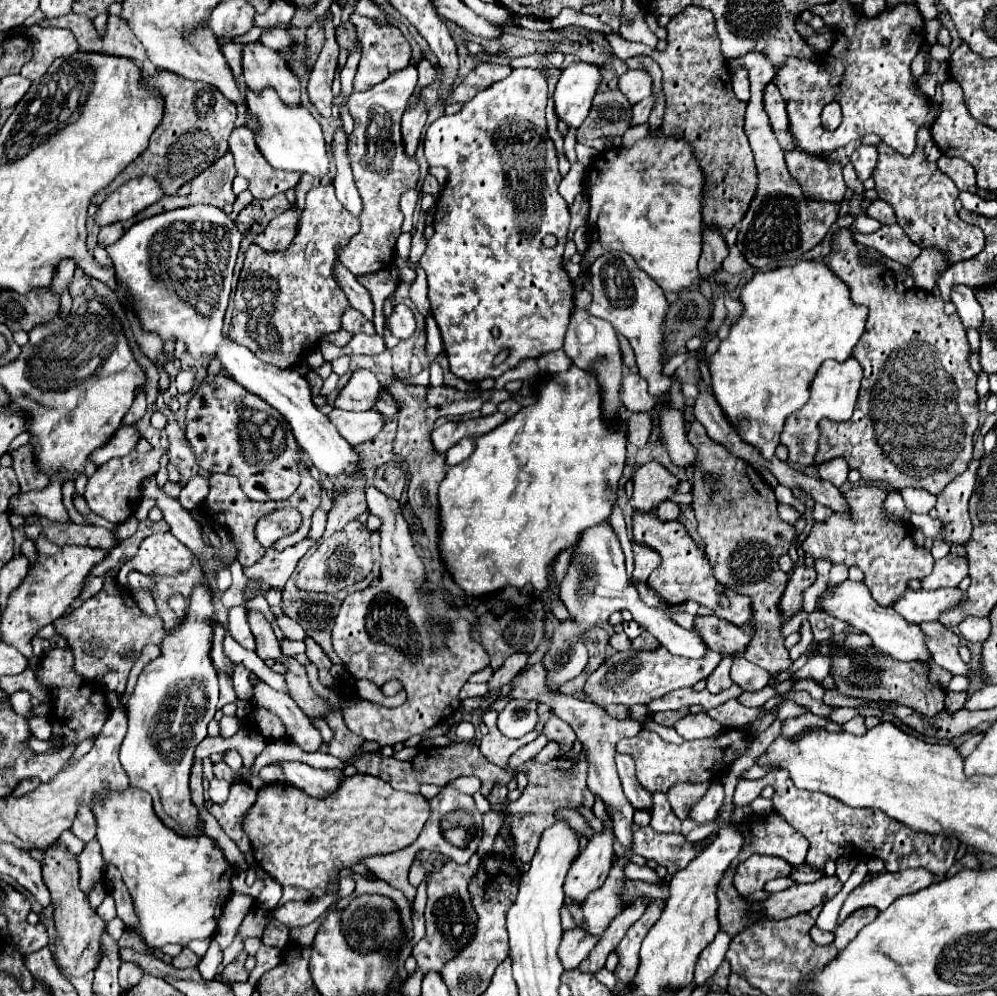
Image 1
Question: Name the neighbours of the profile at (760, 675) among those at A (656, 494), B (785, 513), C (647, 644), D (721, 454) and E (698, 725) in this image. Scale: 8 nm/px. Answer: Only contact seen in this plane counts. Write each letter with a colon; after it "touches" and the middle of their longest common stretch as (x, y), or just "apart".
A: apart
B: apart
C: apart
D: touches (756, 664)
E: apart

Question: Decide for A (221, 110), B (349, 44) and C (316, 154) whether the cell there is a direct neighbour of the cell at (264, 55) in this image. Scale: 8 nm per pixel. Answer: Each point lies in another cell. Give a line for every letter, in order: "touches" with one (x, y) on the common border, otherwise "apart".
A: apart
B: apart
C: touches (276, 94)

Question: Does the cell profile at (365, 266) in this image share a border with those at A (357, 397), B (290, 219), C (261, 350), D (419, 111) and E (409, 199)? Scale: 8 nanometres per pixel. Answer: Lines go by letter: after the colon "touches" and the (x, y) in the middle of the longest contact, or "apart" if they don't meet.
A: apart
B: apart
C: touches (349, 240)
D: touches (401, 135)
E: touches (400, 209)

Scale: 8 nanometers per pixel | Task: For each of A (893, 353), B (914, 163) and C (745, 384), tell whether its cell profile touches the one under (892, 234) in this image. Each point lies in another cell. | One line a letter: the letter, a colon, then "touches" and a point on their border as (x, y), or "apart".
A: touches (856, 241)
B: touches (908, 236)
C: apart

